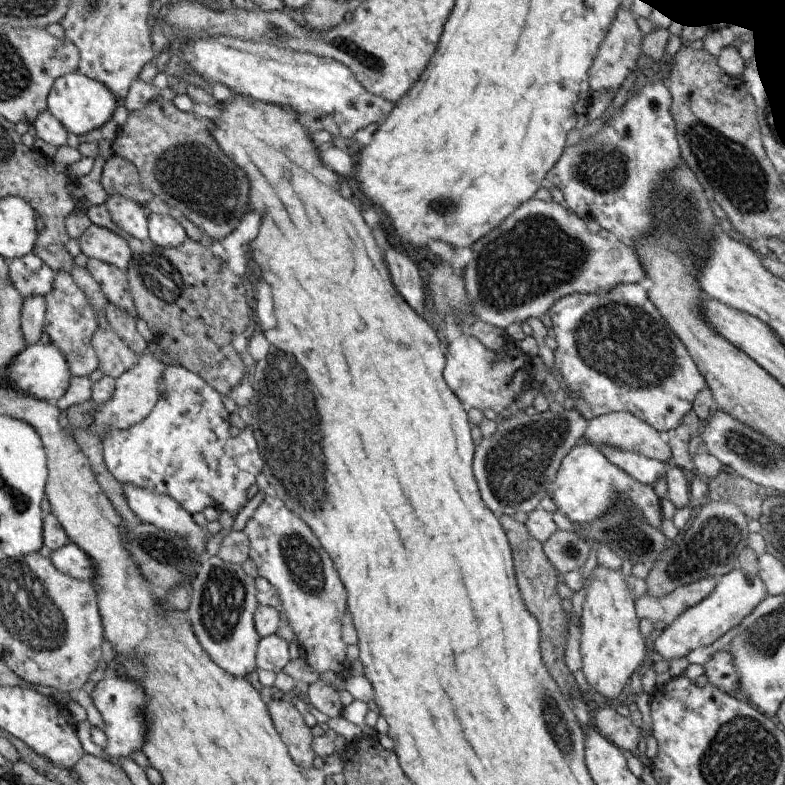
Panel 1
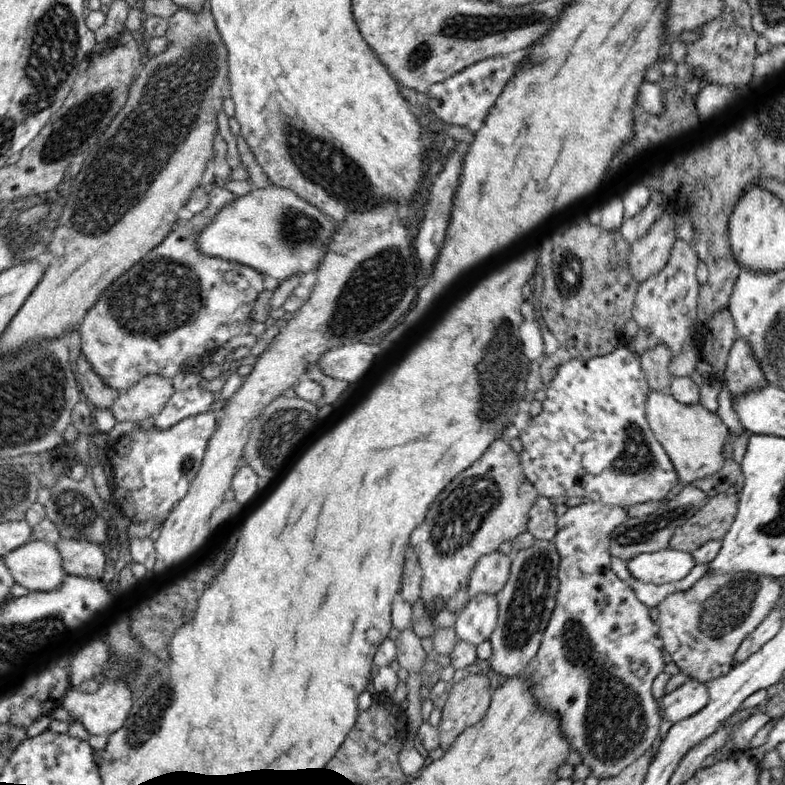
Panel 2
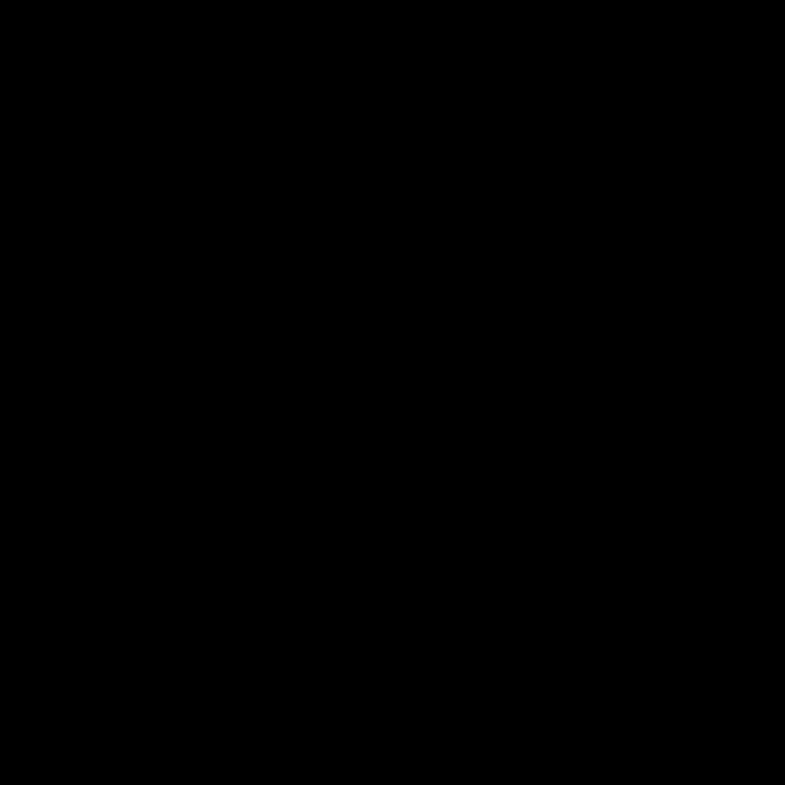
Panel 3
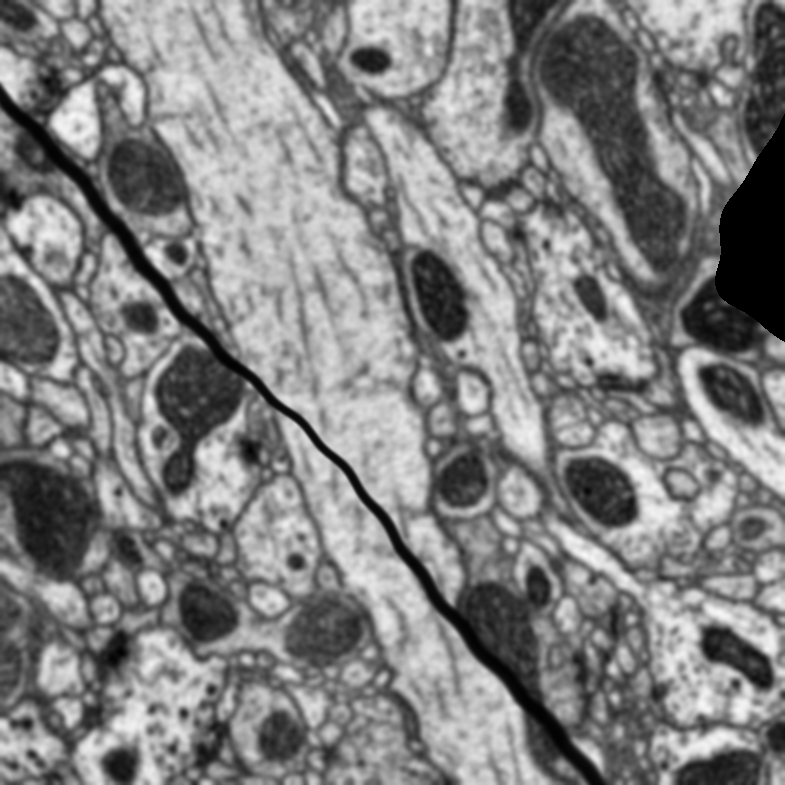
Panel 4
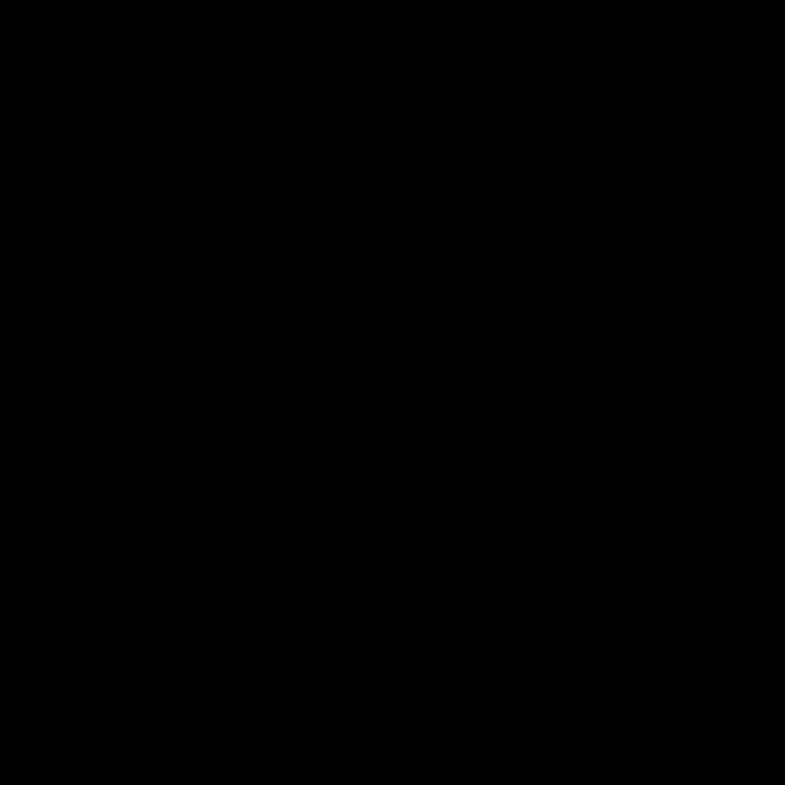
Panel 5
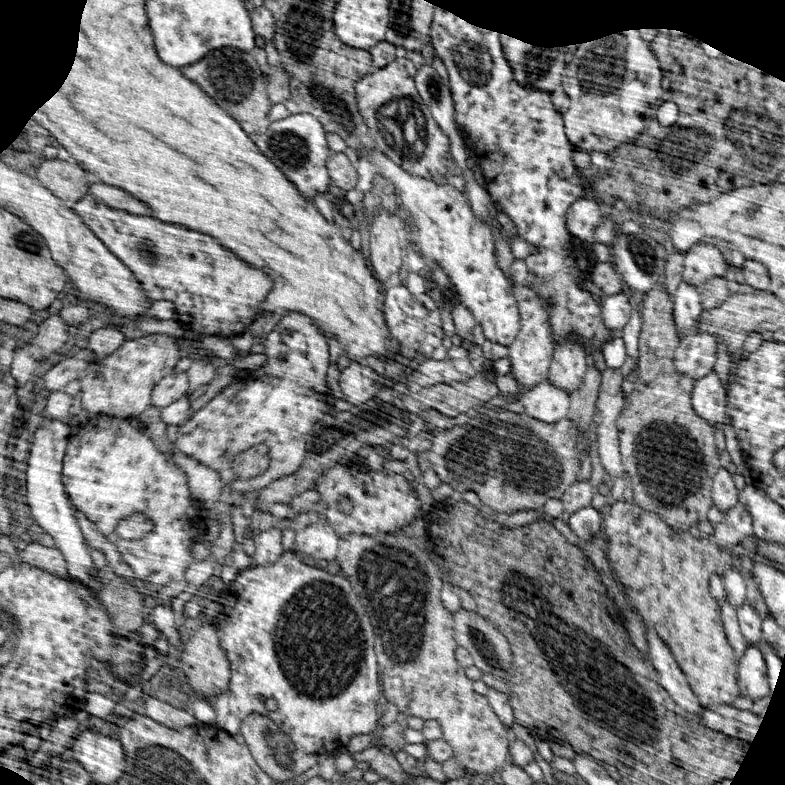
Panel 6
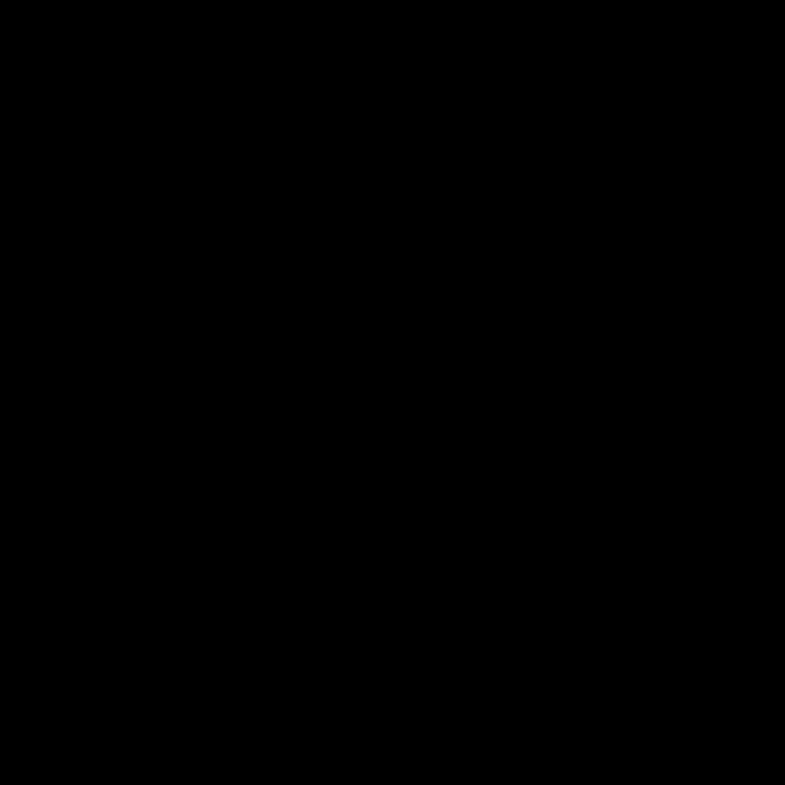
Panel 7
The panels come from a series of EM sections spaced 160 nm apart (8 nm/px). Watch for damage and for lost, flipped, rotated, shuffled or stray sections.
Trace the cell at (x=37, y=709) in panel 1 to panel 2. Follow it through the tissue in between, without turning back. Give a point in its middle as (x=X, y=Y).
(x=688, y=698)

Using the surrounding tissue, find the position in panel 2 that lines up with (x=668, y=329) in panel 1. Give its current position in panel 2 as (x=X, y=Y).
(x=113, y=285)

